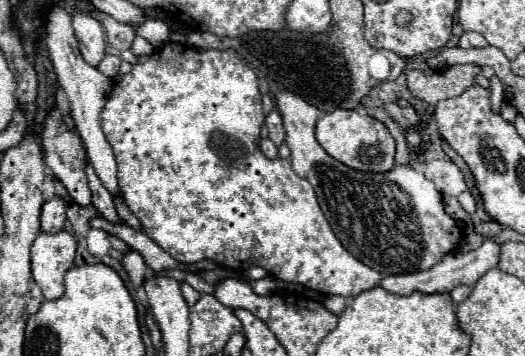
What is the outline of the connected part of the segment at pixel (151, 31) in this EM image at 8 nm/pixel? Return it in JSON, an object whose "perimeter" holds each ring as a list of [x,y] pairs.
{"perimeter":[[[146,18],[142,24],[134,24],[132,28],[136,30],[138,36],[142,36],[144,40],[148,40],[154,48],[160,48],[162,44],[168,42],[168,32],[170,32],[170,28],[168,28],[162,20]]]}

